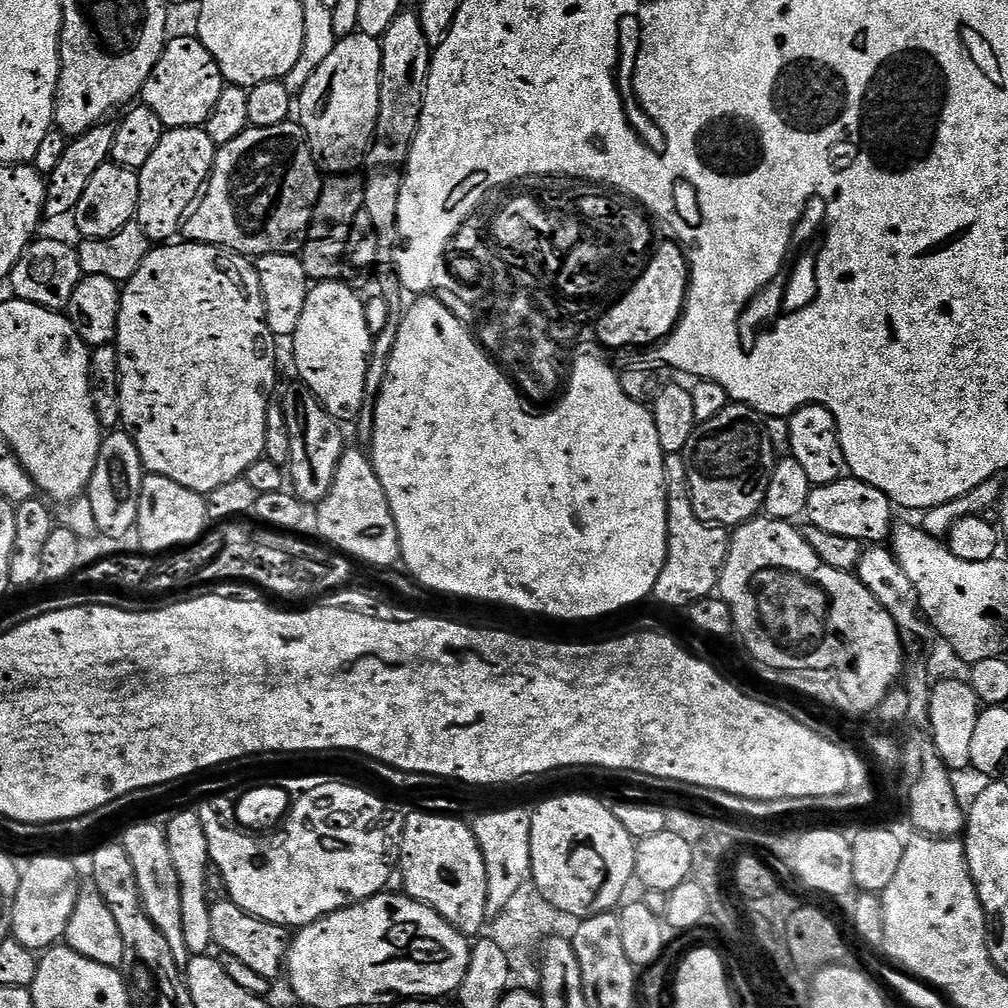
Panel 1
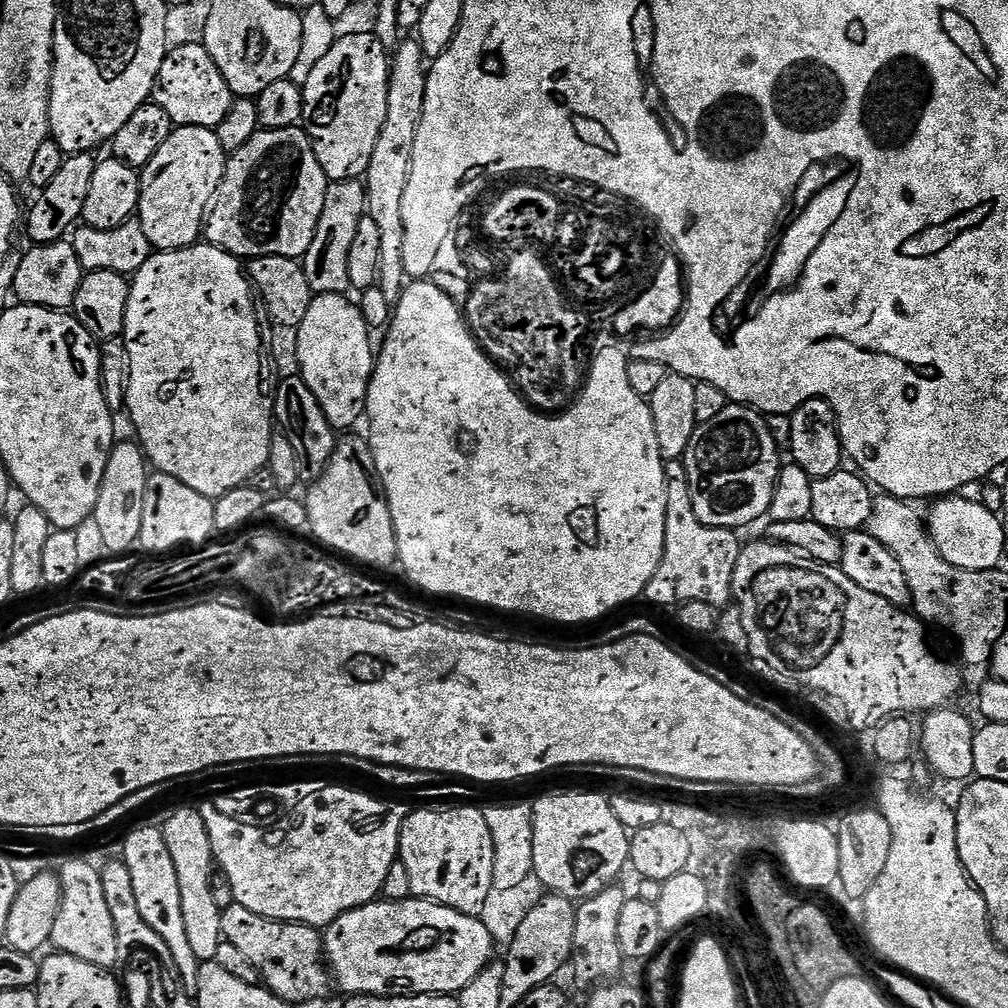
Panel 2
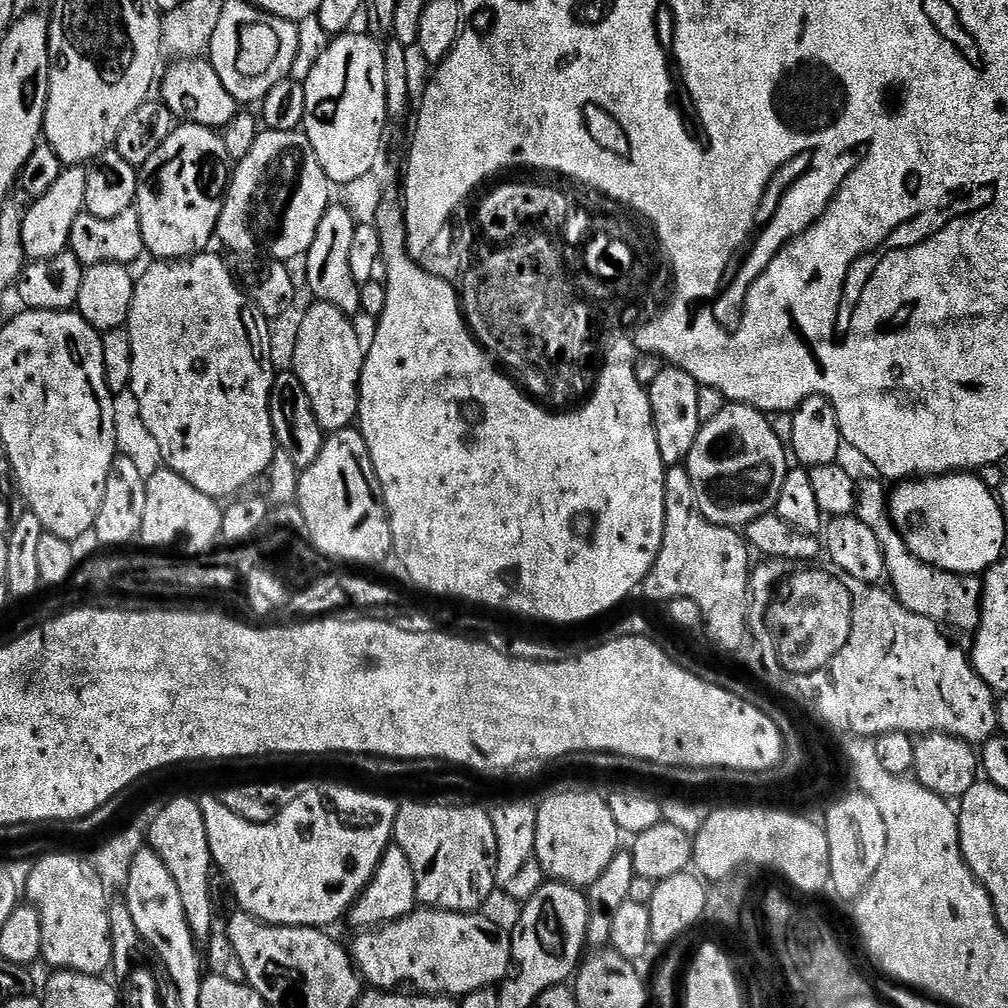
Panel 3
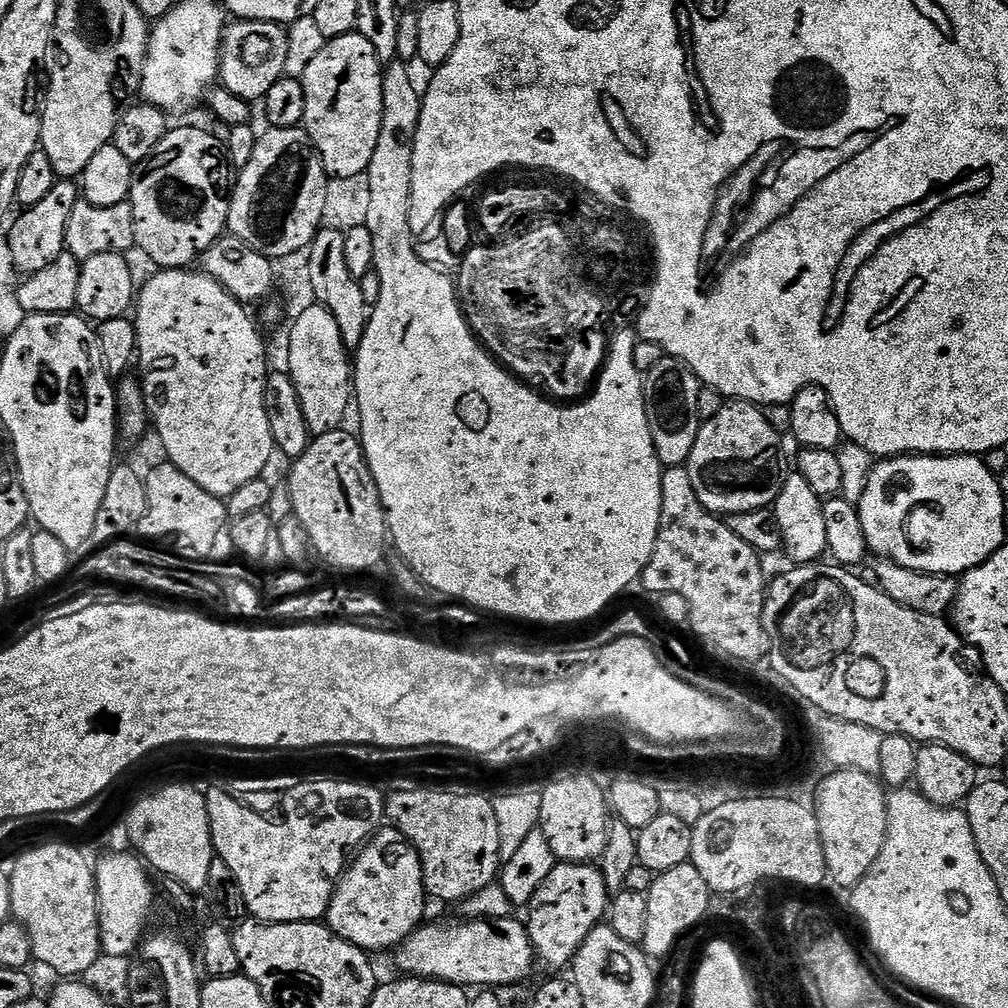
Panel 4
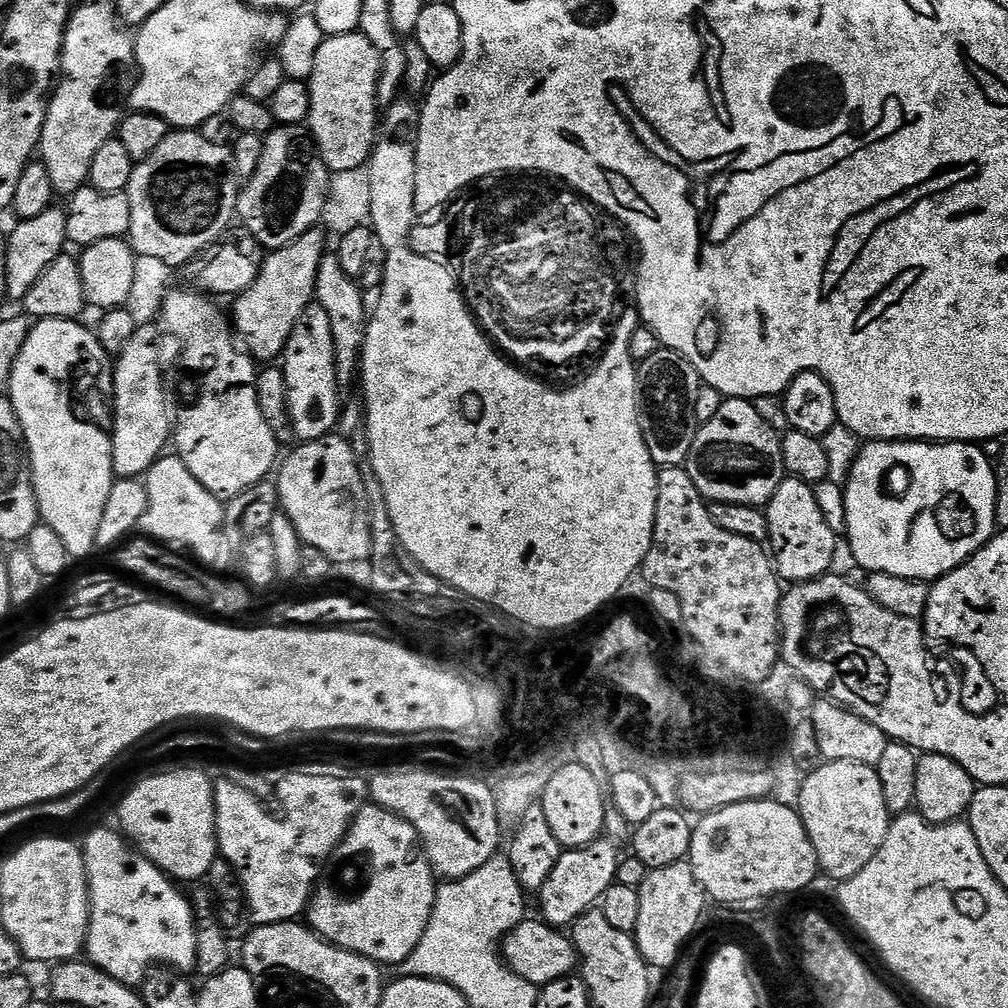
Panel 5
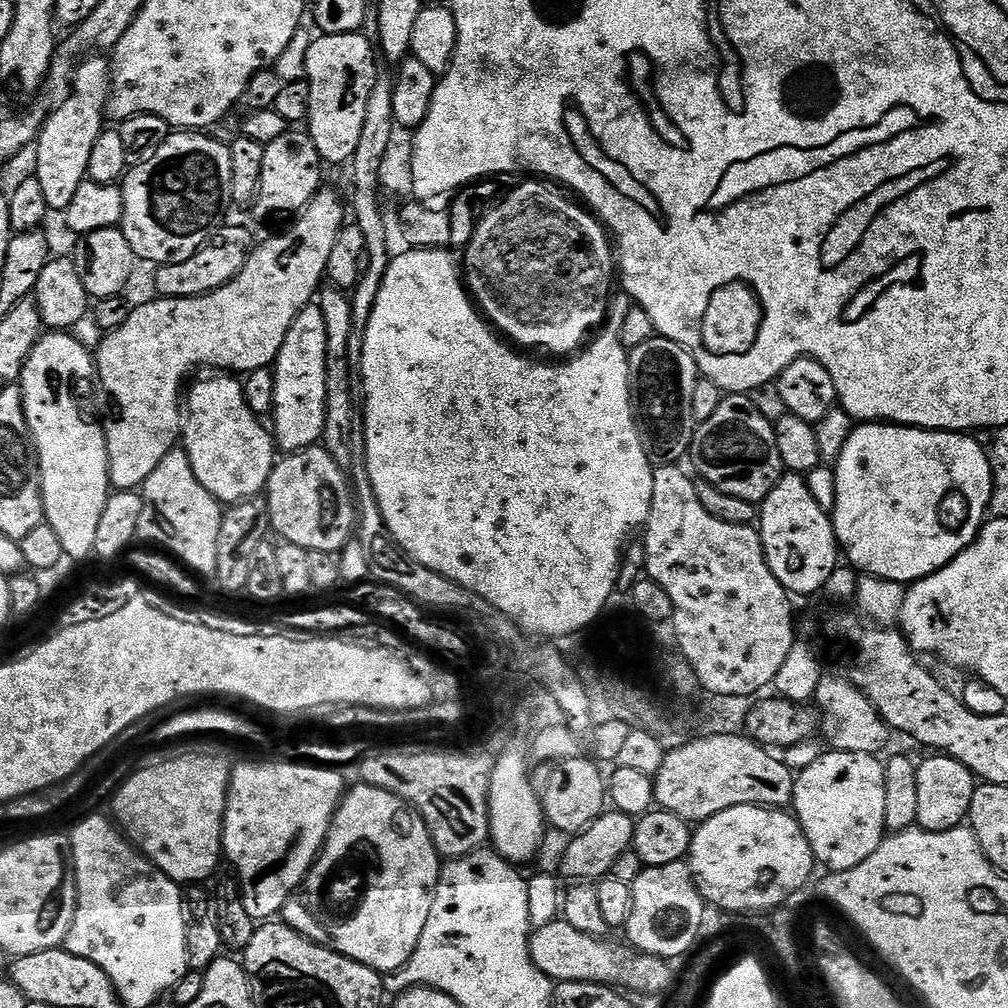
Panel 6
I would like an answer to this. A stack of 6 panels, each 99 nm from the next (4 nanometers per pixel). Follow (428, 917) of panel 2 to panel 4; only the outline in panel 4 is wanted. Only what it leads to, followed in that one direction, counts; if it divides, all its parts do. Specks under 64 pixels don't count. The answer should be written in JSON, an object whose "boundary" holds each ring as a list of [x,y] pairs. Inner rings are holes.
{"boundary":[[[511,915],[499,918],[468,918],[465,924],[431,924],[423,926],[410,933],[395,949],[396,964],[401,968],[401,973],[421,980],[443,980],[446,984],[459,984],[469,986],[473,984],[476,990],[487,986],[492,990],[501,990],[507,984],[520,984],[532,972],[532,967],[538,964],[536,949],[533,948],[528,929],[523,923],[512,920]]]}

